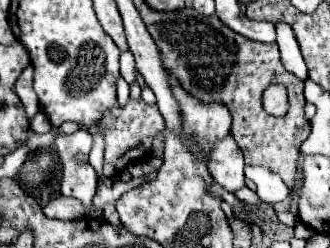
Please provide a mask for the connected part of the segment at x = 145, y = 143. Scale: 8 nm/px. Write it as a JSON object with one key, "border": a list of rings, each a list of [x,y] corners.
{"border":[[[128,101],[128,105],[124,109],[120,109],[118,105],[112,107],[112,111],[108,111],[108,115],[104,115],[104,119],[100,119],[100,123],[96,127],[88,127],[90,133],[102,131],[106,137],[106,151],[104,151],[104,175],[114,177],[120,171],[124,171],[128,167],[130,161],[140,161],[146,159],[150,155],[152,149],[152,139],[156,133],[160,133],[164,129],[164,119],[158,115],[158,107],[156,105],[146,105],[144,101]]]}

